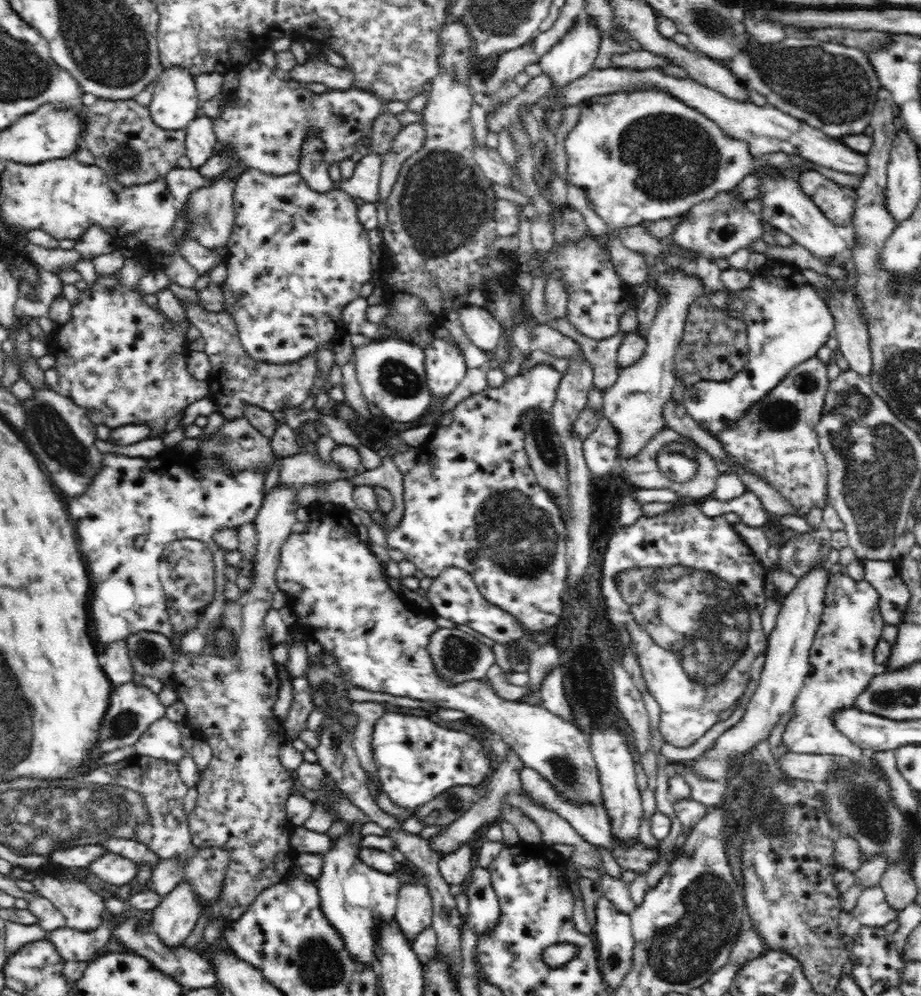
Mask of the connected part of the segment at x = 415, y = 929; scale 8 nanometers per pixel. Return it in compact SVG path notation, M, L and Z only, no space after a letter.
M424 877L417 883L403 884L396 898L395 920L410 943L414 936L431 927L432 899L424 885Z

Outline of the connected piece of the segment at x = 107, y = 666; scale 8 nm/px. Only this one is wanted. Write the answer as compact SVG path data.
M127 638L114 640L99 652L98 662L104 669L112 686L118 687L133 682L135 673L127 645Z

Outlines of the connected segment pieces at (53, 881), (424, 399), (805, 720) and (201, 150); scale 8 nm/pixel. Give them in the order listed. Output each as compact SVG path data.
M43 871L31 880L38 896L52 902L65 917L66 927L89 933L104 922L105 901L78 881L60 881Z
M388 339L354 349L358 383L371 405L376 405L396 422L414 422L432 406L433 394L427 384L424 350L414 342Z
M844 571L829 579L825 607L810 651L811 670L794 701L793 717L783 733L781 746L788 752L832 754L872 767L871 757L865 749L836 731L834 714L854 707L858 695L868 688L878 673L880 665L876 664L874 651L885 625L879 611L879 594L870 582L856 581Z
M195 117L189 122L186 129L186 155L190 159L191 170L197 174L201 166L216 154L214 146L217 137L213 129L213 120L206 117Z

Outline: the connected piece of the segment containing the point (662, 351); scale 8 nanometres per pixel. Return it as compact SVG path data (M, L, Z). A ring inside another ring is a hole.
M668 266L668 270L658 273L656 282L663 286L666 296L660 302L656 318L648 335L645 336L644 354L633 366L621 369L617 382L603 393L603 413L617 429L620 458L630 460L640 453L652 437L667 426L663 417L663 406L672 397L672 388L676 378L672 375L675 366L675 354L684 338L685 320L688 319L689 308L705 288L704 281L695 274L686 274L683 270Z

